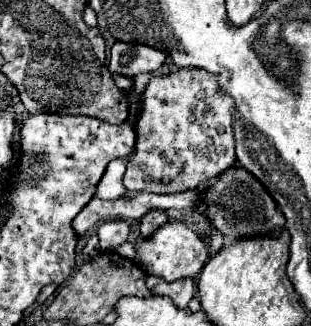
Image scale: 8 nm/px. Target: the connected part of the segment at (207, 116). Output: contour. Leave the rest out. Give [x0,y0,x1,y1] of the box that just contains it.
[125,69,235,193]

